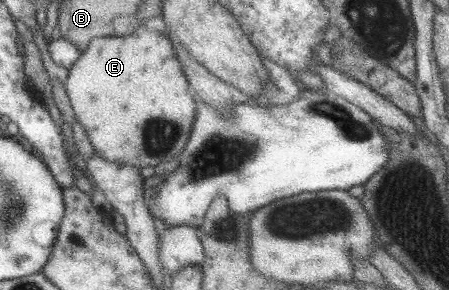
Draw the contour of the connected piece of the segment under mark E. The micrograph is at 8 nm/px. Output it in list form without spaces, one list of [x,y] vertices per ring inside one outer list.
[[[142,24],[128,35],[92,38],[88,50],[69,69],[66,91],[77,120],[90,137],[92,152],[108,162],[121,162],[134,168],[154,167],[175,158],[188,142],[197,99],[182,75],[182,67],[168,36],[167,31],[150,31]]]

